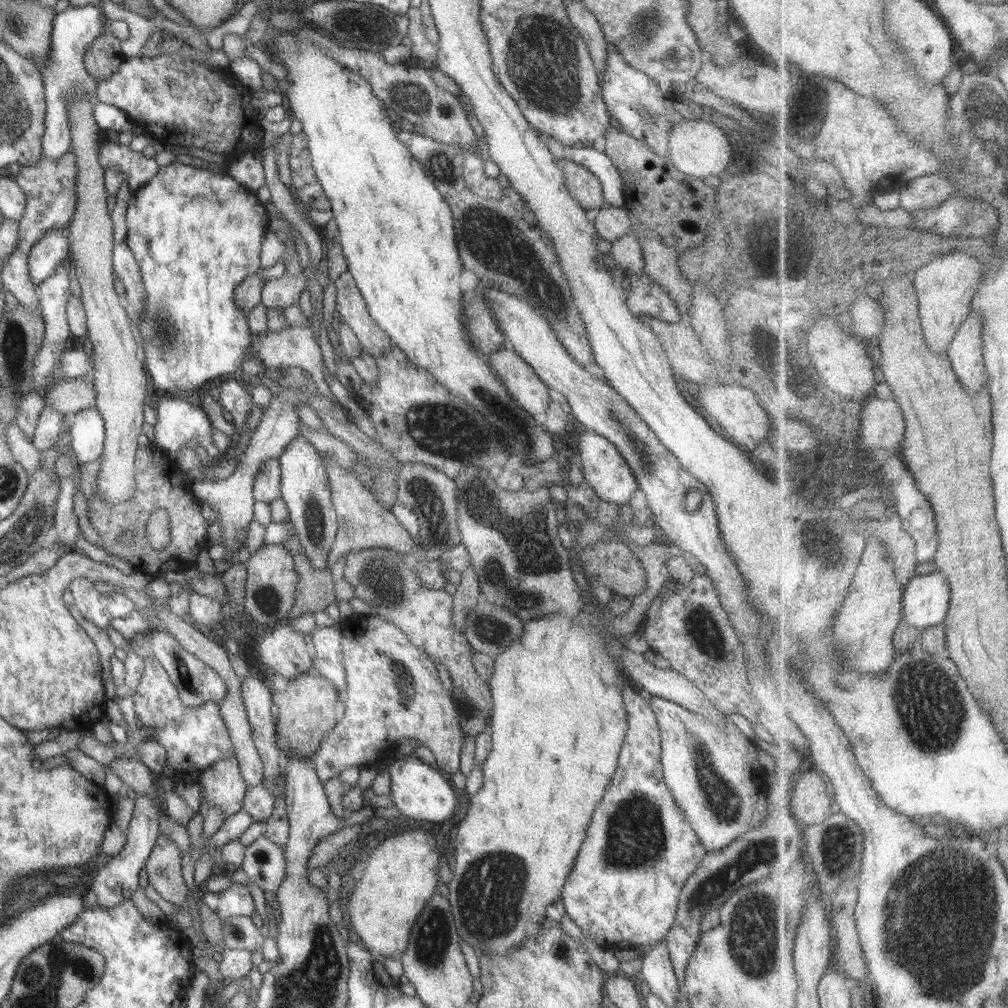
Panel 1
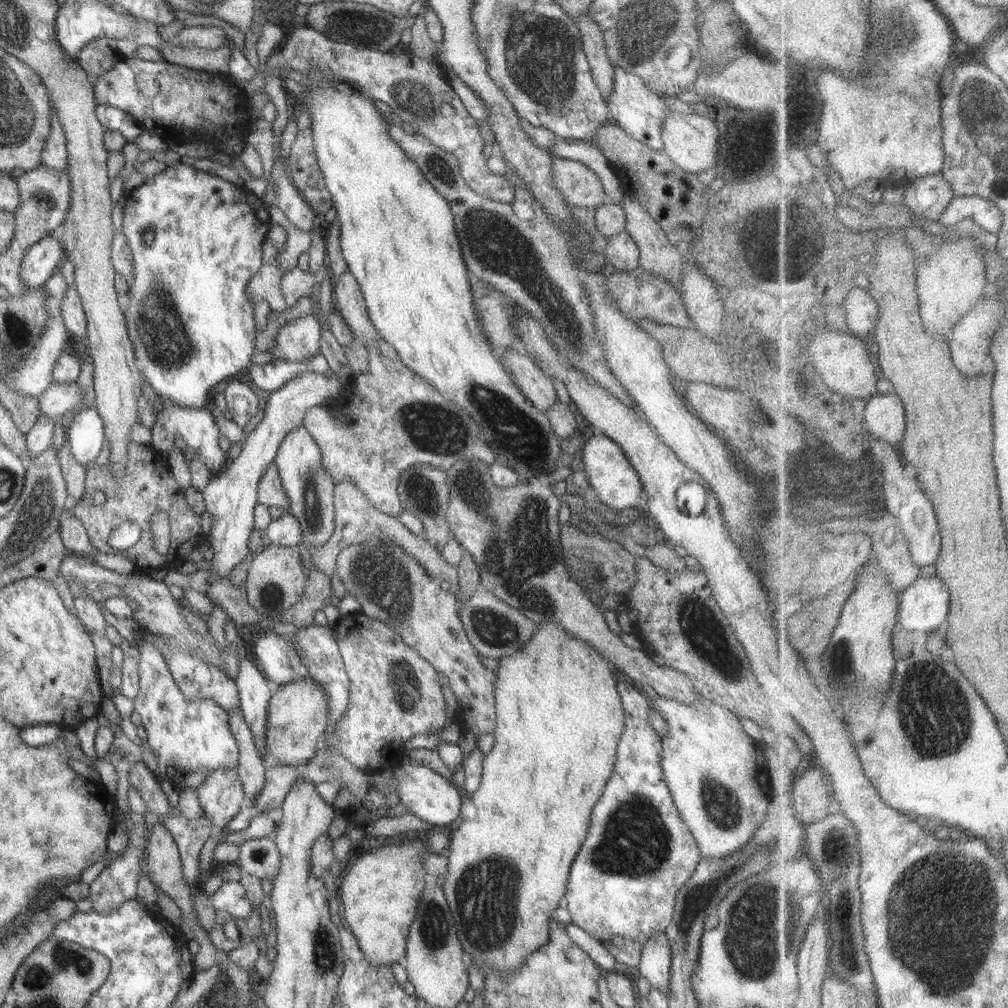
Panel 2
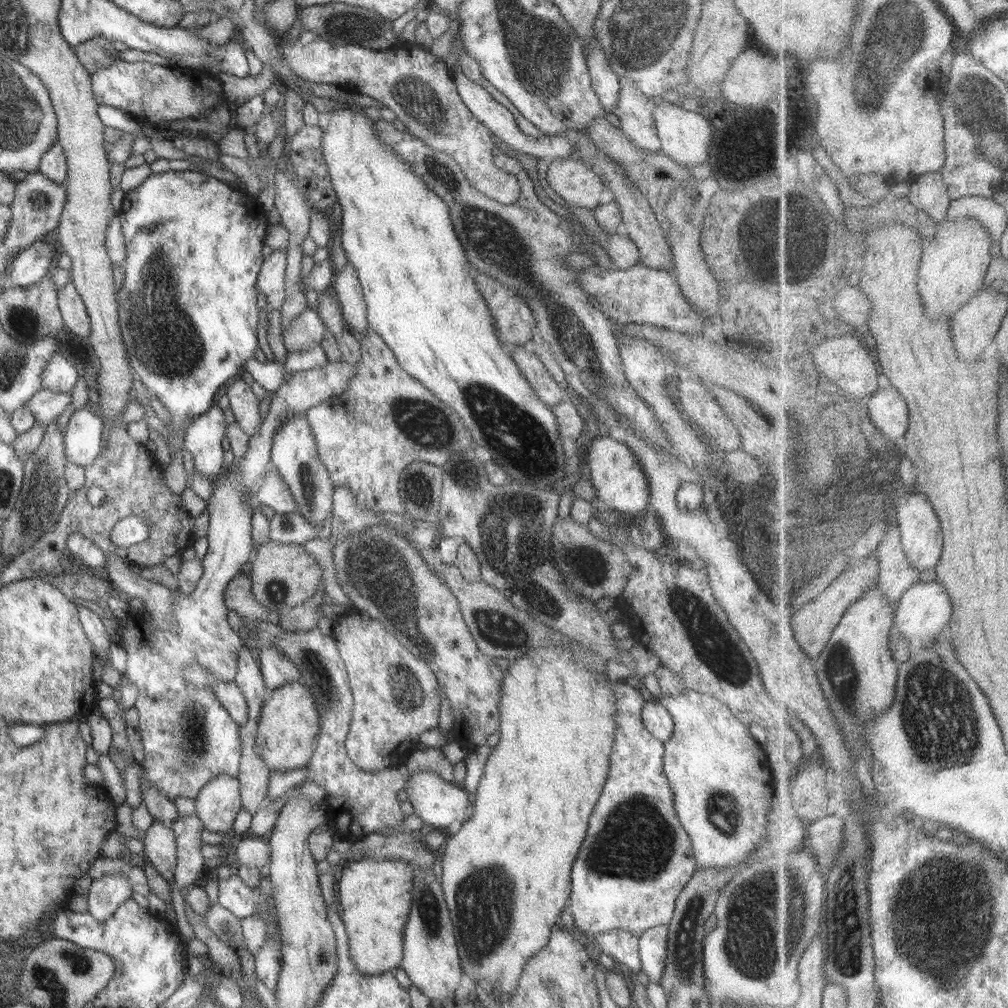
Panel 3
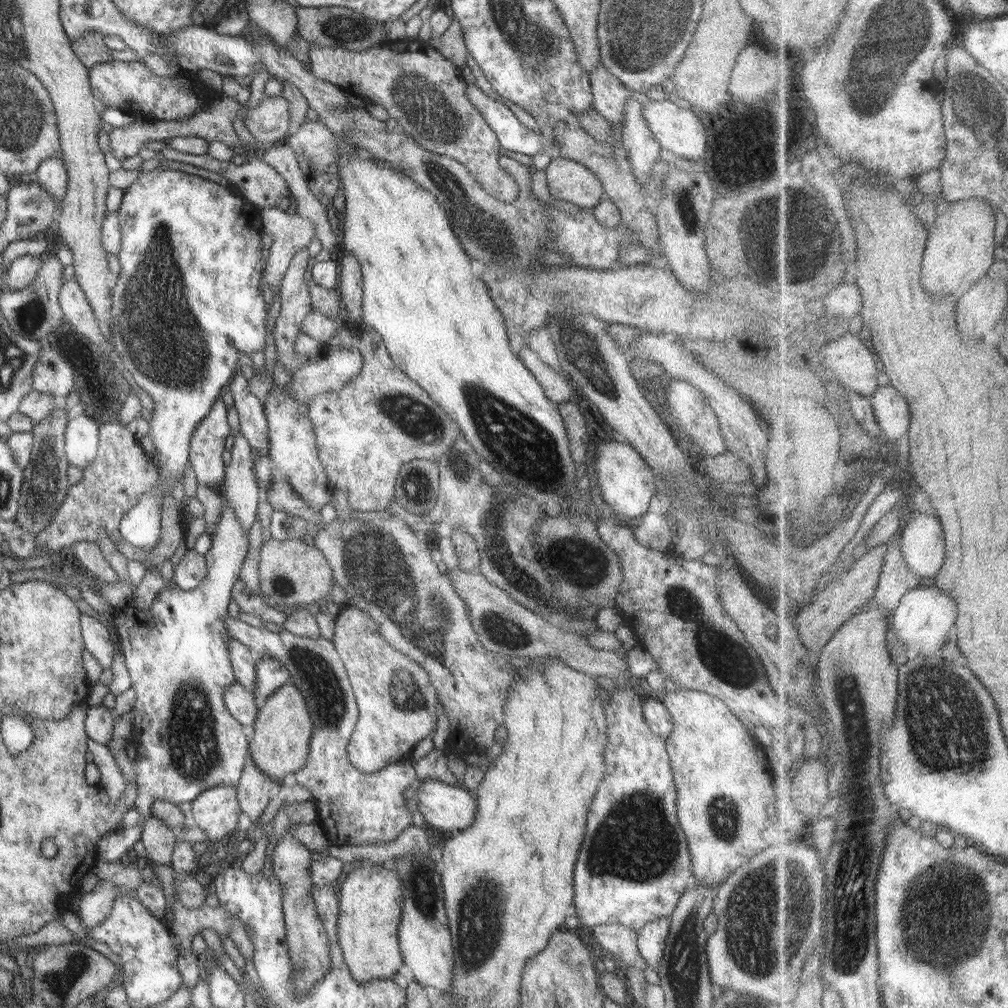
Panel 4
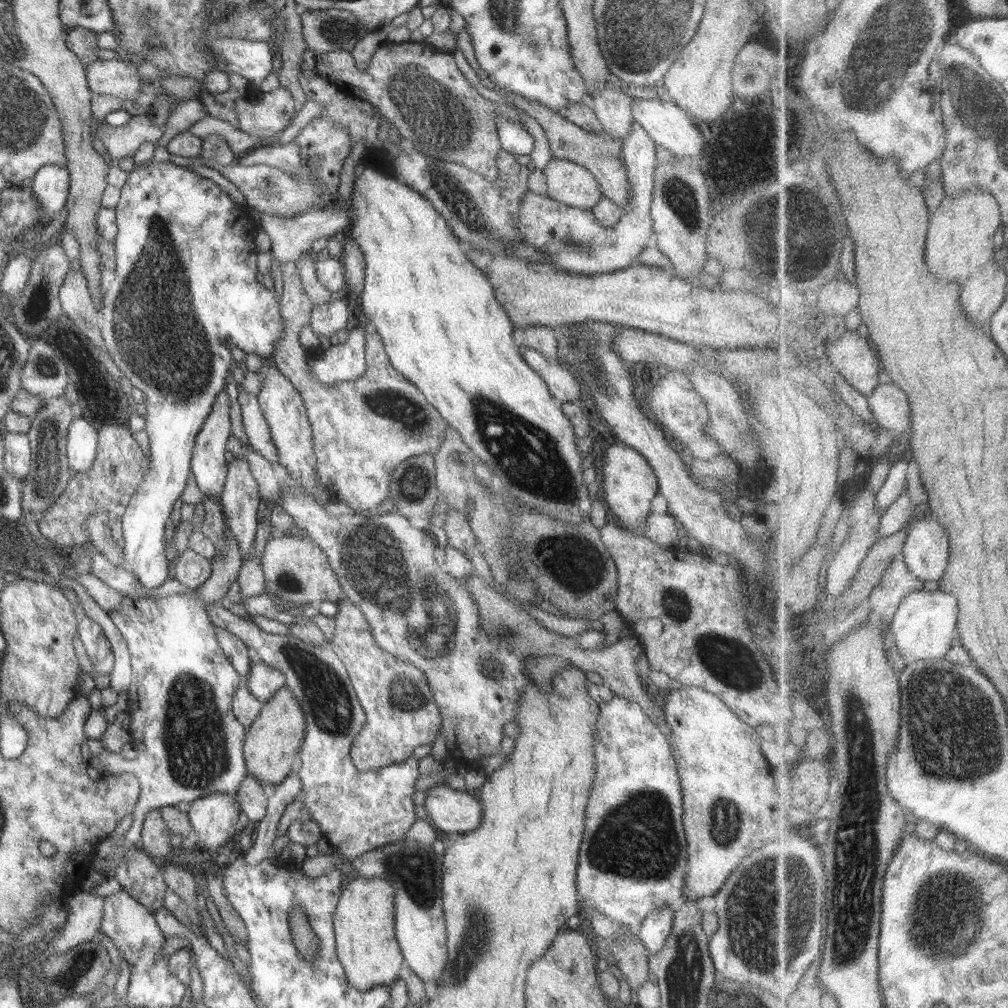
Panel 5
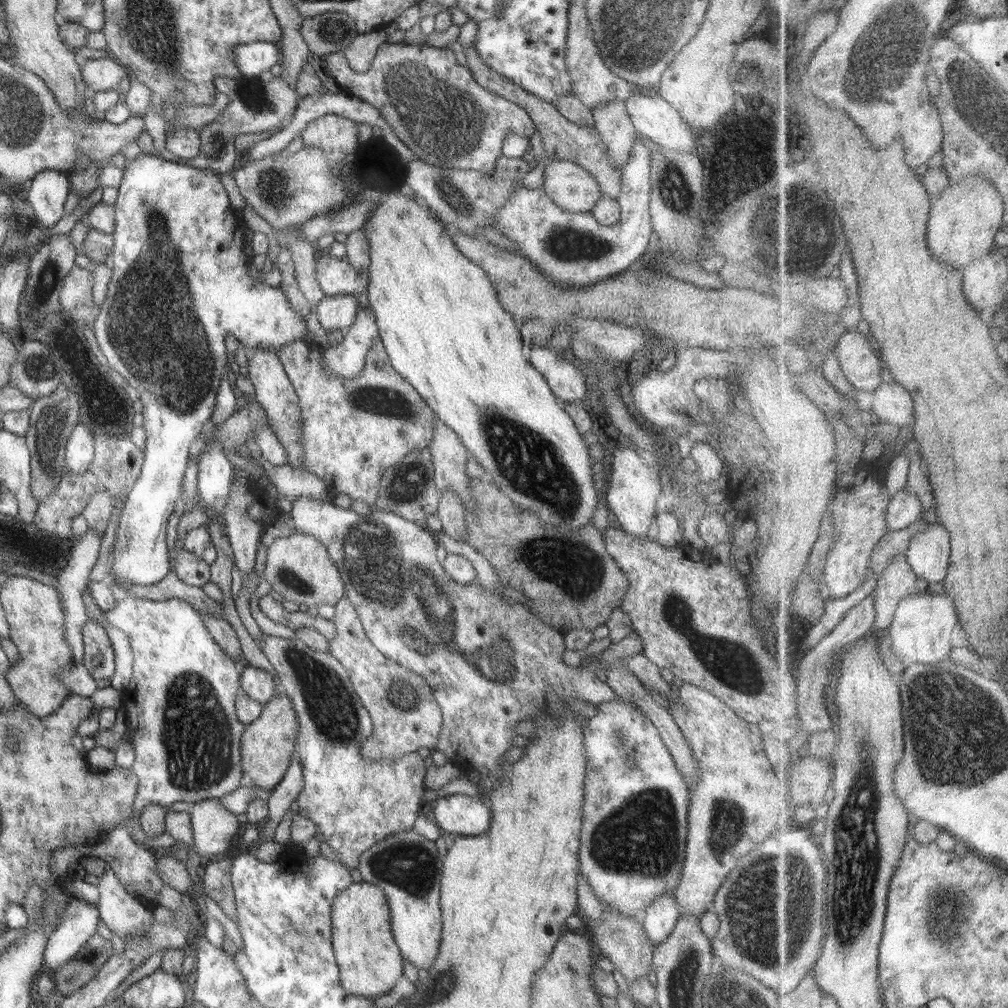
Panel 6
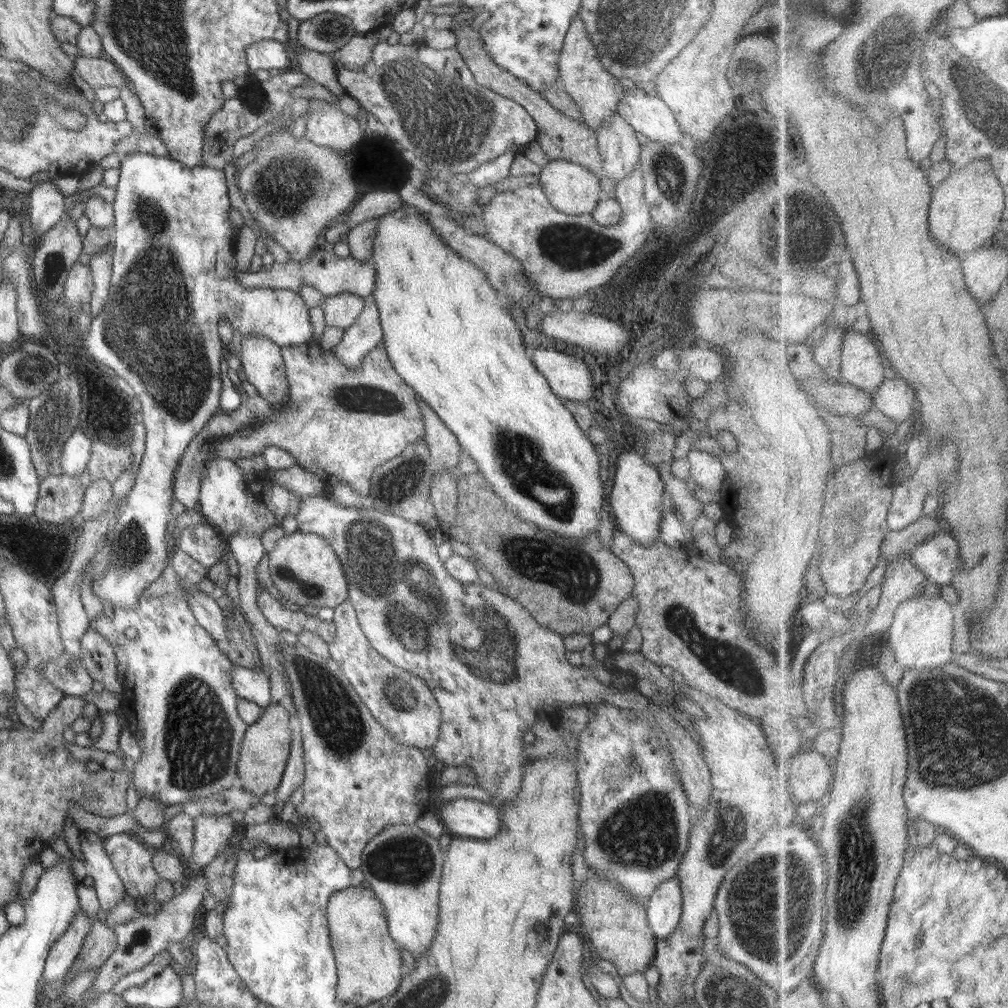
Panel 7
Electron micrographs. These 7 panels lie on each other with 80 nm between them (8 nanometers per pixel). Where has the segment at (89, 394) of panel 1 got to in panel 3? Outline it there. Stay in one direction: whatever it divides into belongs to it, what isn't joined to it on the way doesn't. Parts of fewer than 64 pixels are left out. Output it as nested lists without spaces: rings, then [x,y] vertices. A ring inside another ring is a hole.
[[[43,388],[26,402],[26,406],[36,417],[37,424],[48,425],[66,410],[71,401],[71,392],[63,393]]]

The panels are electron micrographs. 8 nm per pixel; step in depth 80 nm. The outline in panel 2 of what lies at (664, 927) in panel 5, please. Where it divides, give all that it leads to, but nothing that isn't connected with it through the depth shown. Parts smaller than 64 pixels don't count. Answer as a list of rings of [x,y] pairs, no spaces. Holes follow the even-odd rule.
[[[657,932],[642,944],[642,954],[638,964],[638,972],[654,989],[668,995],[670,985],[670,963],[672,955],[670,941],[665,932]]]

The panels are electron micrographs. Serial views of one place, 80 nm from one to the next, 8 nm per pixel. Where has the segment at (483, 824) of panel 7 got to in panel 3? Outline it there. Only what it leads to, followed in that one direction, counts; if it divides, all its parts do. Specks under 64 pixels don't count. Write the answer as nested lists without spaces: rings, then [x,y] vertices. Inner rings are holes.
[[[424,770],[412,772],[405,790],[416,816],[420,816],[426,824],[432,824],[436,829],[456,829],[468,820],[465,812],[468,804],[473,799],[472,794],[457,784],[440,778],[434,772],[424,772]]]

